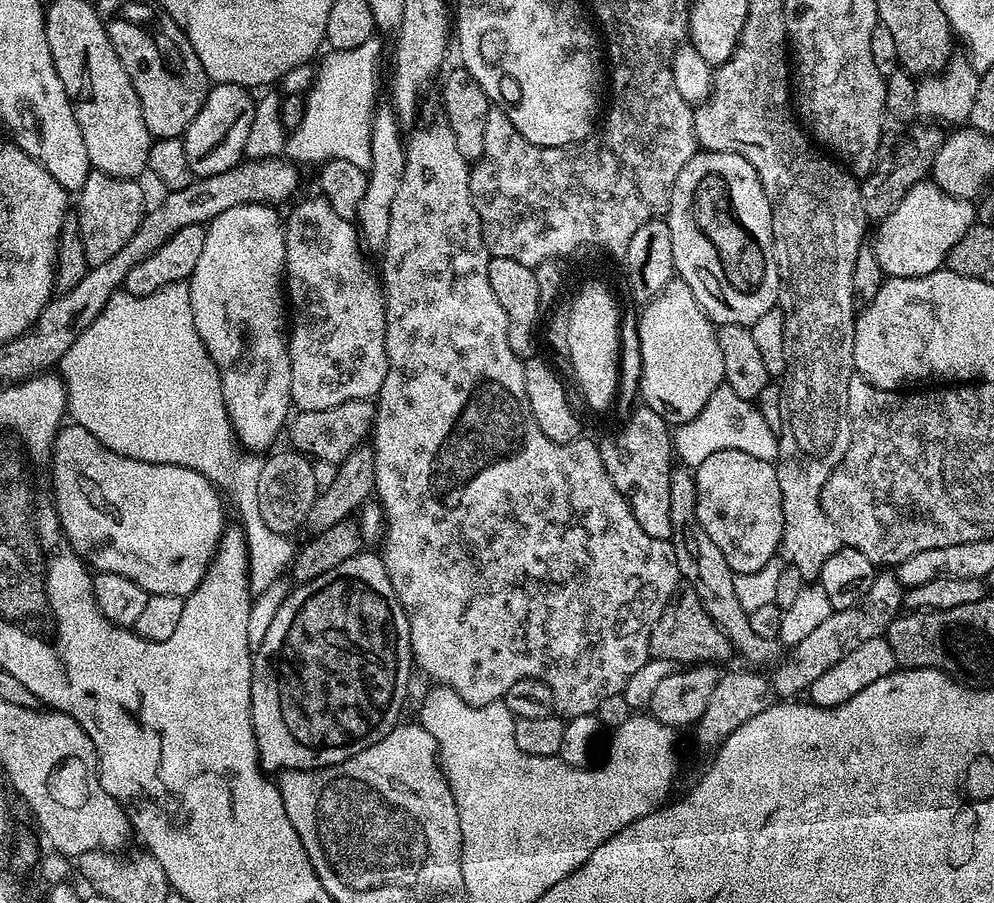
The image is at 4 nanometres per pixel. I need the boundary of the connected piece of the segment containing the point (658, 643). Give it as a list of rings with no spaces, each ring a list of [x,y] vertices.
[[[685,587],[683,591],[669,603],[668,607],[665,608],[664,613],[658,618],[658,622],[653,624],[650,642],[648,643],[648,651],[653,657],[664,659],[667,662],[677,660],[677,662],[680,663],[677,665],[695,666],[701,662],[724,660],[728,655],[733,655],[734,649],[728,640],[728,636],[712,621],[708,611],[702,606],[702,602],[698,598],[696,591],[690,587]]]

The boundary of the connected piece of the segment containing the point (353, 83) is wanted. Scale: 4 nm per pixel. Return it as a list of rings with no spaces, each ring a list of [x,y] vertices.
[[[373,38],[362,42],[362,46],[354,46],[354,50],[341,52],[329,51],[328,57],[321,62],[315,73],[312,87],[306,93],[306,103],[302,122],[291,129],[286,145],[286,156],[289,161],[299,165],[313,164],[319,166],[325,160],[341,160],[362,169],[372,166],[370,158],[370,136],[372,134],[372,118],[378,107],[376,101],[376,83],[380,80],[380,44]]]

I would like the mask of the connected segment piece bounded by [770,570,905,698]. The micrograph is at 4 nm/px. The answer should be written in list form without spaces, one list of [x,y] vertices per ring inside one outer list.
[[[877,571],[874,586],[870,586],[862,602],[858,602],[854,608],[832,612],[802,642],[787,649],[786,655],[771,669],[773,672],[770,672],[773,693],[780,698],[796,698],[799,697],[796,696],[799,692],[800,695],[807,693],[810,685],[821,674],[826,674],[826,670],[830,670],[830,666],[834,666],[838,658],[850,654],[850,650],[862,646],[862,642],[870,642],[870,638],[884,636],[893,620],[901,615],[904,593],[905,589],[896,581],[895,571]]]

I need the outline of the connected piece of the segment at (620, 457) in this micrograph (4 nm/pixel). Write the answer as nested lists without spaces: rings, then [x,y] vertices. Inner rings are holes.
[[[646,406],[639,407],[629,414],[628,421],[617,432],[599,437],[598,447],[602,466],[606,466],[606,474],[610,478],[610,482],[614,482],[618,494],[622,494],[622,498],[630,506],[630,510],[634,514],[634,522],[638,522],[638,526],[642,526],[642,530],[646,530],[646,534],[650,534],[650,538],[671,541],[670,480],[674,471],[672,432],[668,423],[658,414],[654,414],[654,410],[650,410]]]

